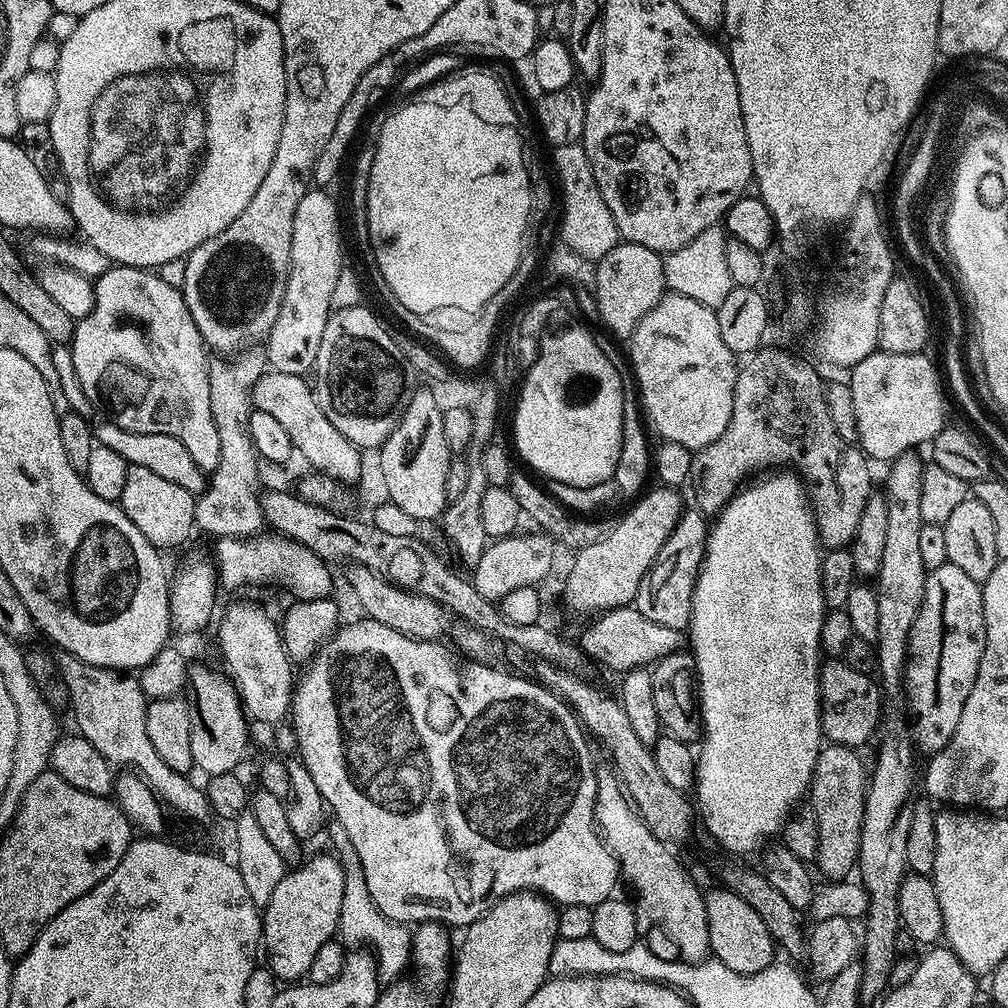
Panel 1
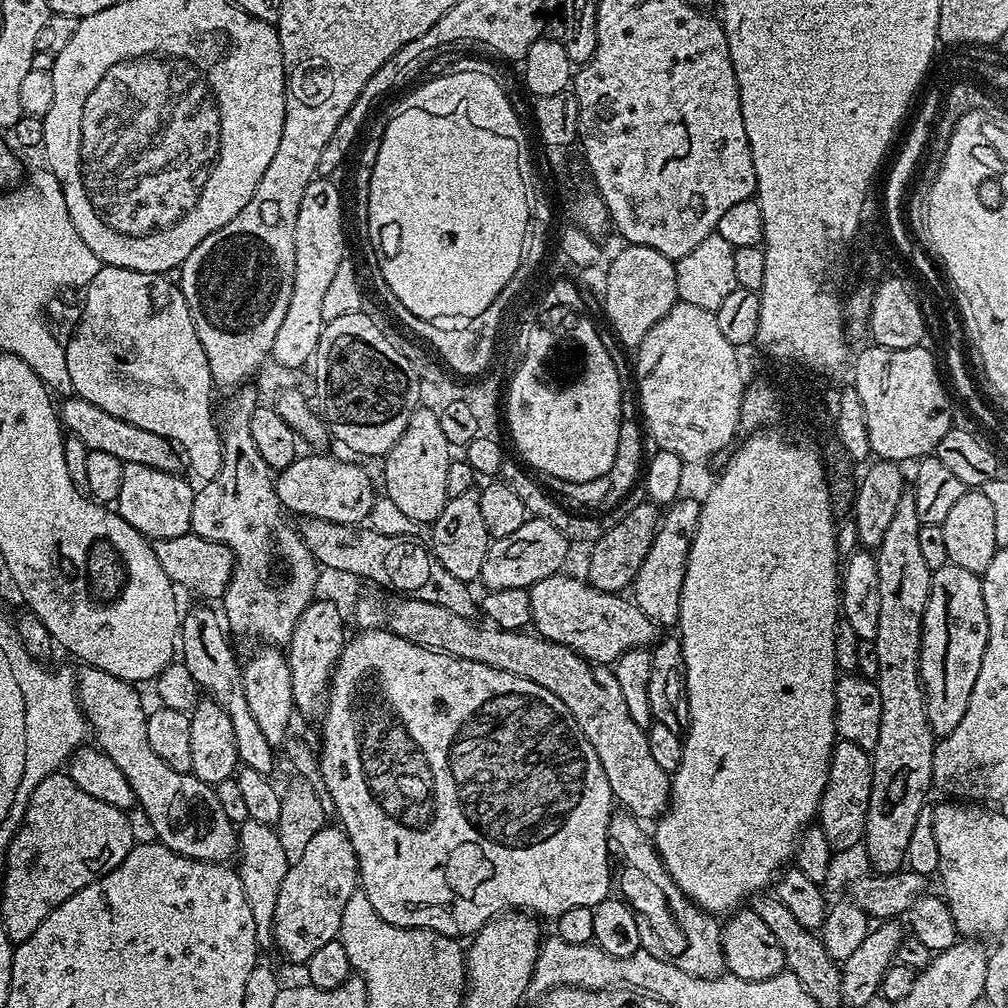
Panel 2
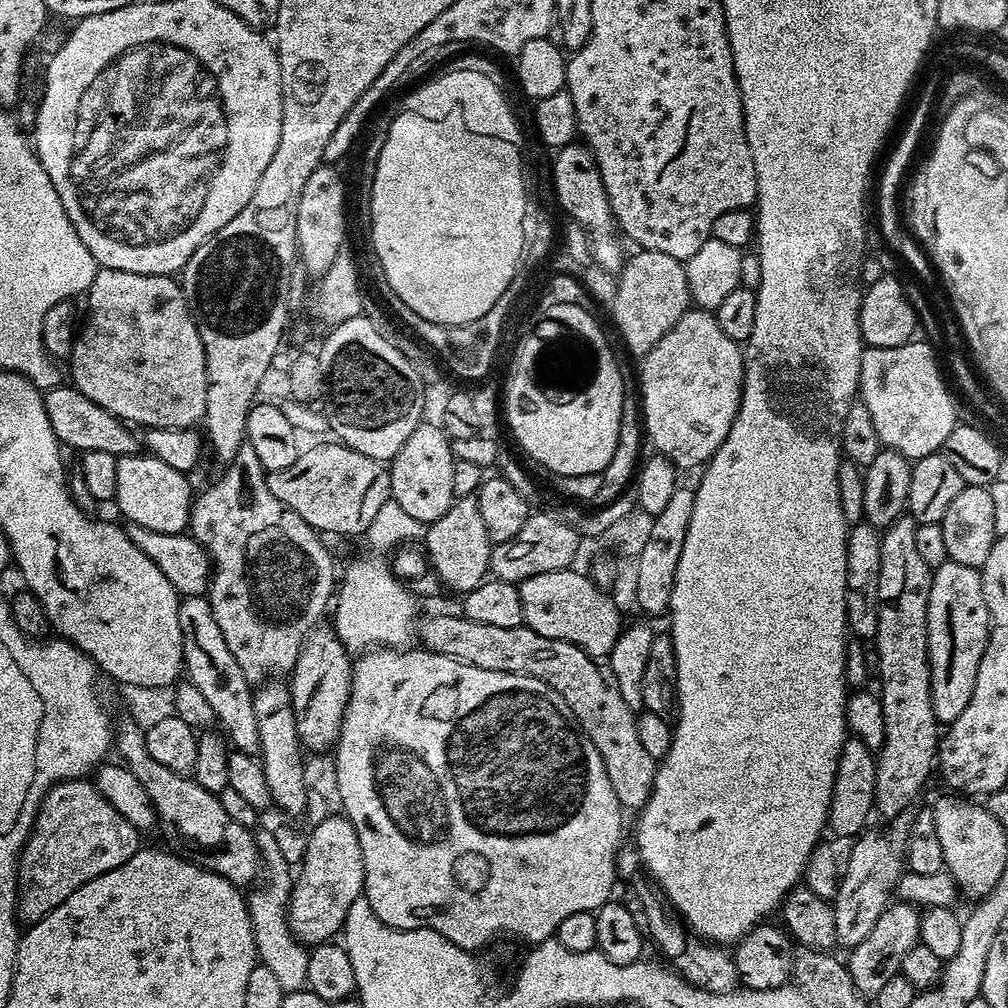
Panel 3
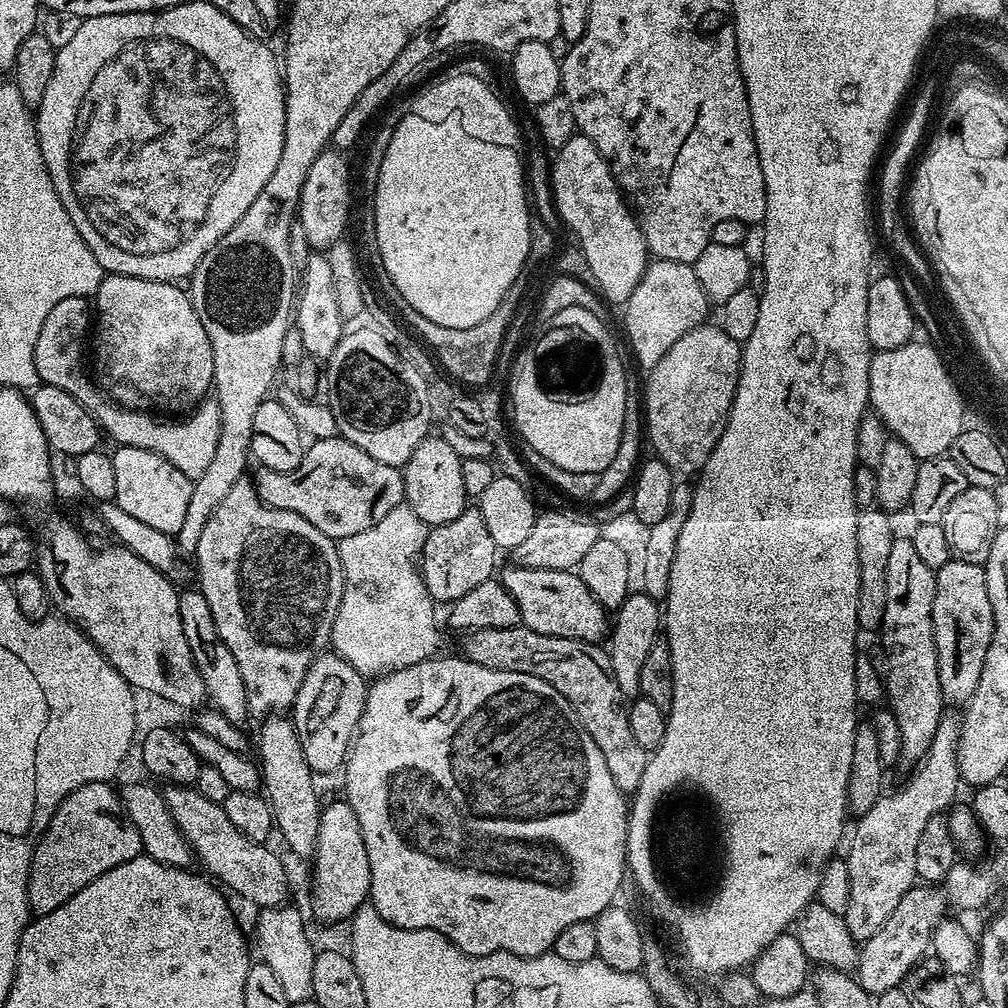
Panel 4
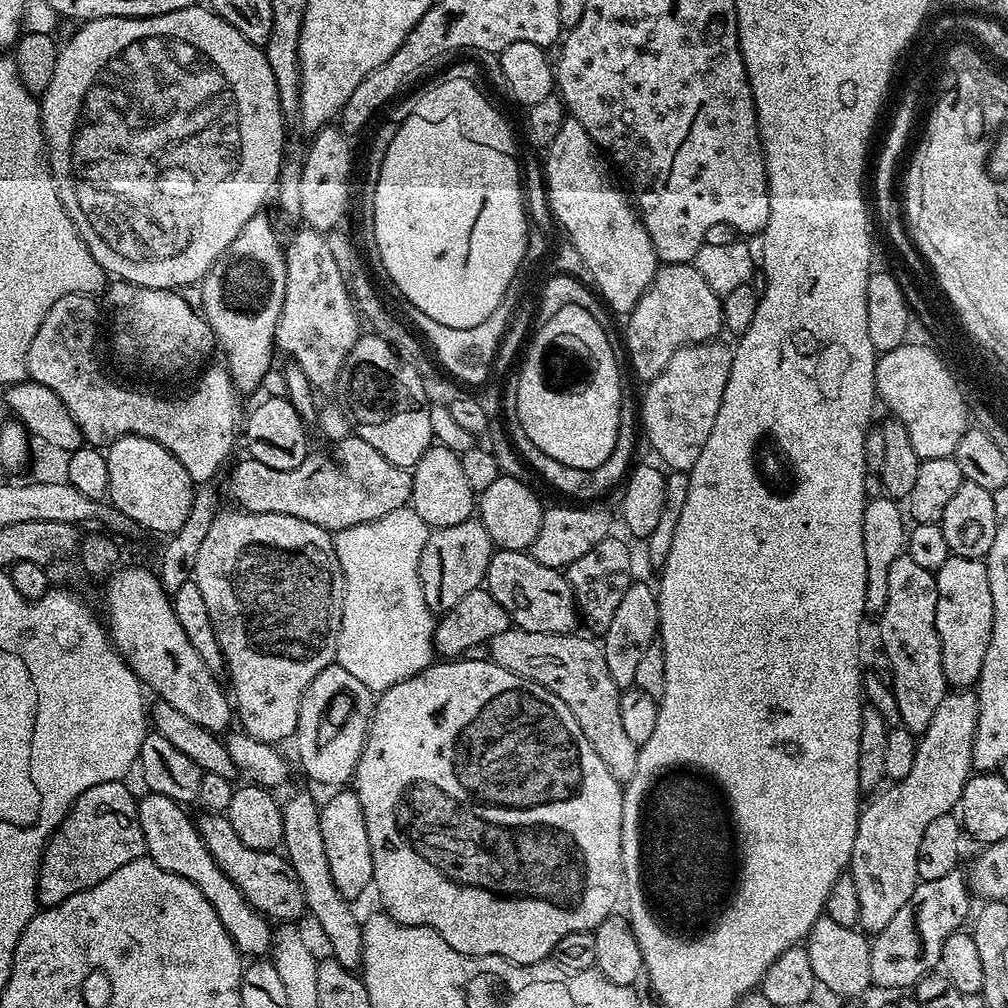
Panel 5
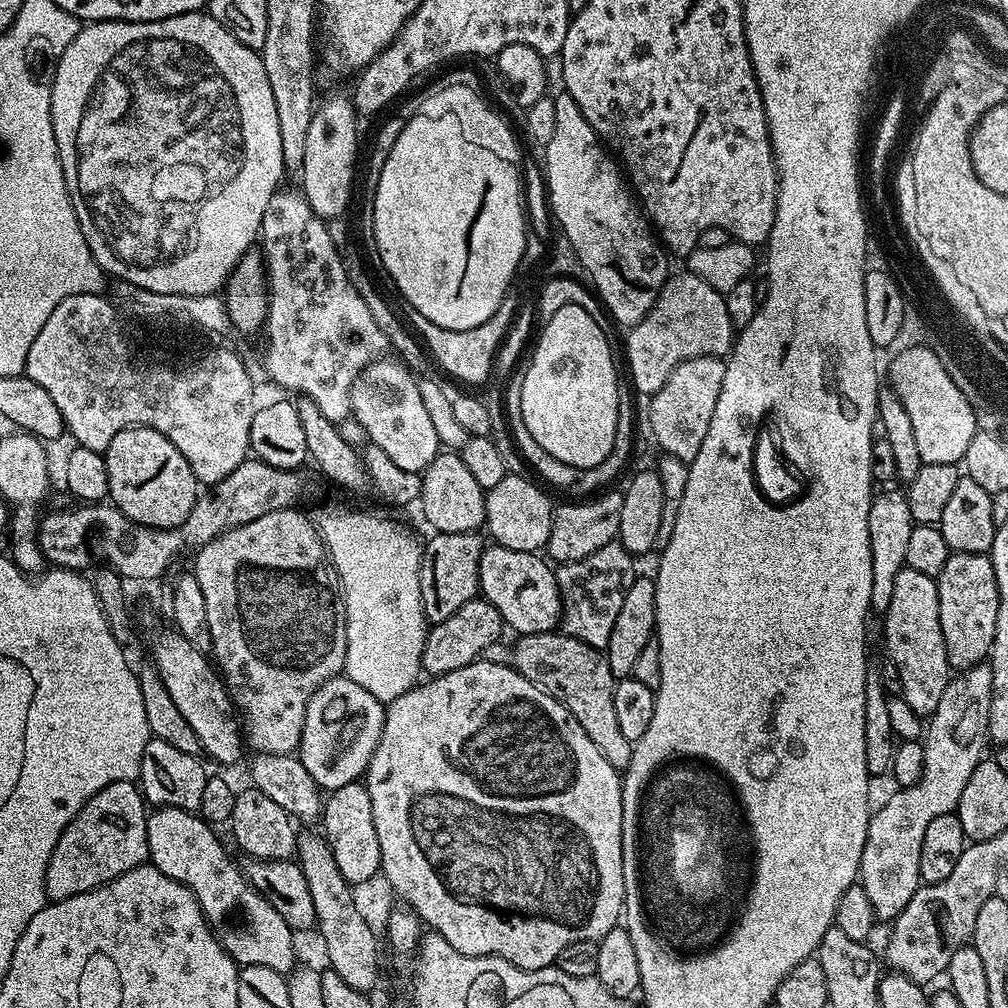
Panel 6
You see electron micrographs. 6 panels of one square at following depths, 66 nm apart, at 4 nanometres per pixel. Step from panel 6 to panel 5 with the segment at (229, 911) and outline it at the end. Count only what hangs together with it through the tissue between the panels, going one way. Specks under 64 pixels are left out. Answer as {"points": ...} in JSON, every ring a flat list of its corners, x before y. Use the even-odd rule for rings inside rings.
{"points":[[148,792,144,797,141,795,136,809,144,835,147,859,162,866,162,870,170,870,170,874,178,874,194,882,194,886,198,886,198,890,206,894,206,902,214,906,218,918,222,918,222,926,226,926,237,950,248,958,263,957,272,946,273,925,252,907,242,890,238,890,238,886,234,886,234,882,226,878,218,862,214,862,210,850,206,848,206,842,202,842,200,831,196,828,196,820,188,817,184,813,187,811,176,801,157,792]]}

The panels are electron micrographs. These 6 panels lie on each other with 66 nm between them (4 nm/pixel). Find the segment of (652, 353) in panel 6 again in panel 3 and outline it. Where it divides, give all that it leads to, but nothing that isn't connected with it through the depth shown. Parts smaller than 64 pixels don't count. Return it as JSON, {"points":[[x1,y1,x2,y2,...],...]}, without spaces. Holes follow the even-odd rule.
{"points":[[636,250,625,259,618,273,616,296,610,305,616,328,631,355,643,358,664,335,689,311,692,304,684,264,670,254]]}

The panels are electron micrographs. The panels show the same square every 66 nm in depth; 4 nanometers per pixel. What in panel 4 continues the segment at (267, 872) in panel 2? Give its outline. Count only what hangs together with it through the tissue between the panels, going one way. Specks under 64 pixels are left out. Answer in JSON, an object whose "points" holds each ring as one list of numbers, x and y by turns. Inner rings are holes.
{"points":[[285,902,278,908,265,908,256,920,256,948,260,951,259,963,270,966,278,978,289,1005,296,1006,303,1000,312,1000,314,990,314,958,317,951,306,938,306,916,299,908]]}

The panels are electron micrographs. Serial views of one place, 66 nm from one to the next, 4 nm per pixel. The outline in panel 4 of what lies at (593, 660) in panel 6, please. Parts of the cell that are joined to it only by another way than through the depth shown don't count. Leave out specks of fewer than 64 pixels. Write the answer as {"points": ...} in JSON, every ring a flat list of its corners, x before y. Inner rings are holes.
{"points":[[523,626,472,630,463,640,463,659,490,670,530,674,554,686,554,690,566,698,576,721,586,734,590,734,594,746,602,750,602,758,606,758,606,770,610,770,614,786,625,794,636,791,638,782,642,782,642,770,646,770,650,754,638,746,634,733,630,731,626,698,608,670,608,657,600,644,583,644,574,638,554,638]]}

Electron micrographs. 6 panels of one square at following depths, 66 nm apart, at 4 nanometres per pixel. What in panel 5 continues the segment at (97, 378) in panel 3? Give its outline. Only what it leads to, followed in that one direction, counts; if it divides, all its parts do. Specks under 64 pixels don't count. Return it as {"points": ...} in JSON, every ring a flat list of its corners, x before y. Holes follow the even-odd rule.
{"points":[[116,280,107,285,107,296,112,307,112,332,116,335,117,350,156,372,192,372,217,347,216,335,208,321,180,297,183,295,179,291]]}

